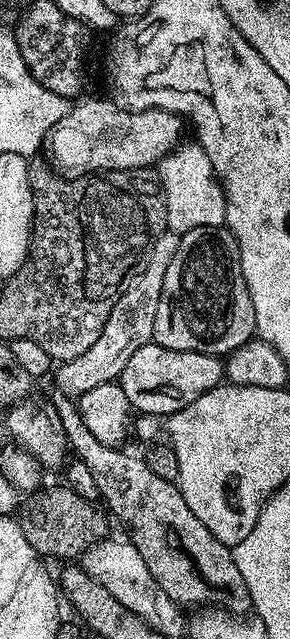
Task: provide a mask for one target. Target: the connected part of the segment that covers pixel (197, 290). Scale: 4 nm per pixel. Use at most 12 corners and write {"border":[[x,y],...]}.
{"border":[[229,228],[181,233],[153,343],[219,358],[256,332]]}

